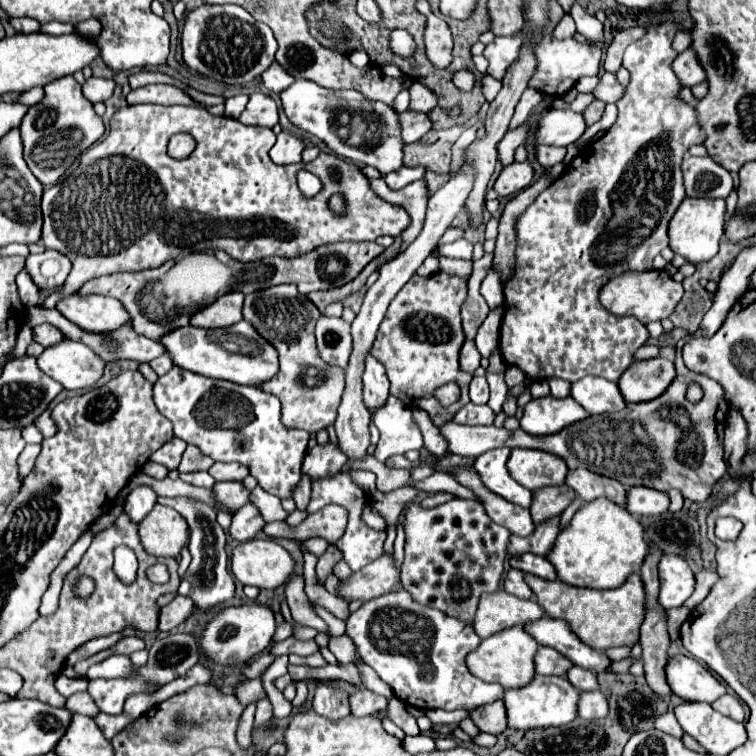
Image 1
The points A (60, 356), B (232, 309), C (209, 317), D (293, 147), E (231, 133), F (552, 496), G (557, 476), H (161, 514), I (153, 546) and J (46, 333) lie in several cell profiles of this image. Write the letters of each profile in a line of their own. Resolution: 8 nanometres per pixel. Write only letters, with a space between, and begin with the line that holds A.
A
B C
D
E
F
G
H I
J

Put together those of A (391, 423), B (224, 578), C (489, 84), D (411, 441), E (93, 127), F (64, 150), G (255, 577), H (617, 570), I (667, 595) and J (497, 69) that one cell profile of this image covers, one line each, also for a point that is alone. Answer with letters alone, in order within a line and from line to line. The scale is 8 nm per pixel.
A D
B
C
E F
G
H
I
J

